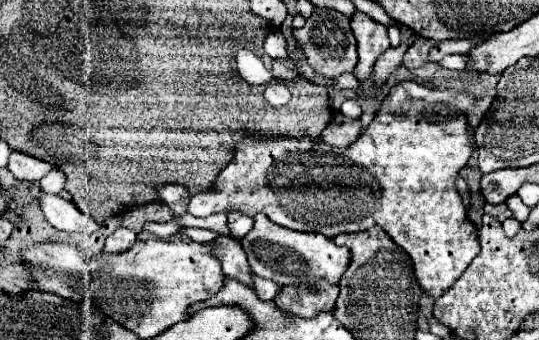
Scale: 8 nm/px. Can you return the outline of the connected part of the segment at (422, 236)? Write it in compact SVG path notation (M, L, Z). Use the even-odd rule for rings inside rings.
M404 80L390 88L372 124L346 150L310 138L260 138L256 134L246 134L234 148L232 164L216 178L212 192L206 196L192 196L186 212L204 218L214 212L228 212L228 208L234 206L234 210L242 210L248 216L264 212L278 226L300 232L322 232L326 238L334 238L340 232L360 232L380 226L412 258L422 294L436 300L452 288L480 252L478 232L466 216L454 182L472 156L468 112L474 102L474 92L432 90L414 80Z

